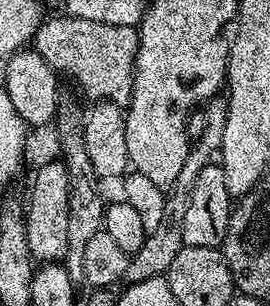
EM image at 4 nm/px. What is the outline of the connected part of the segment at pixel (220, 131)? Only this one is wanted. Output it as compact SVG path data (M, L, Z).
M220 93L207 100L202 115L204 117L204 128L199 138L196 138L190 144L185 157L185 165L181 165L181 174L178 175L177 181L166 192L165 213L161 213L161 221L158 223L157 229L149 232L145 245L141 245L141 249L137 249L137 253L128 258L125 276L128 284L166 276L169 265L173 265L173 257L177 257L177 253L185 245L181 233L181 225L185 221L185 205L189 201L193 181L197 181L197 173L201 173L201 169L205 169L207 164L218 156L221 149L221 137L225 137L225 117L227 116L226 94Z

